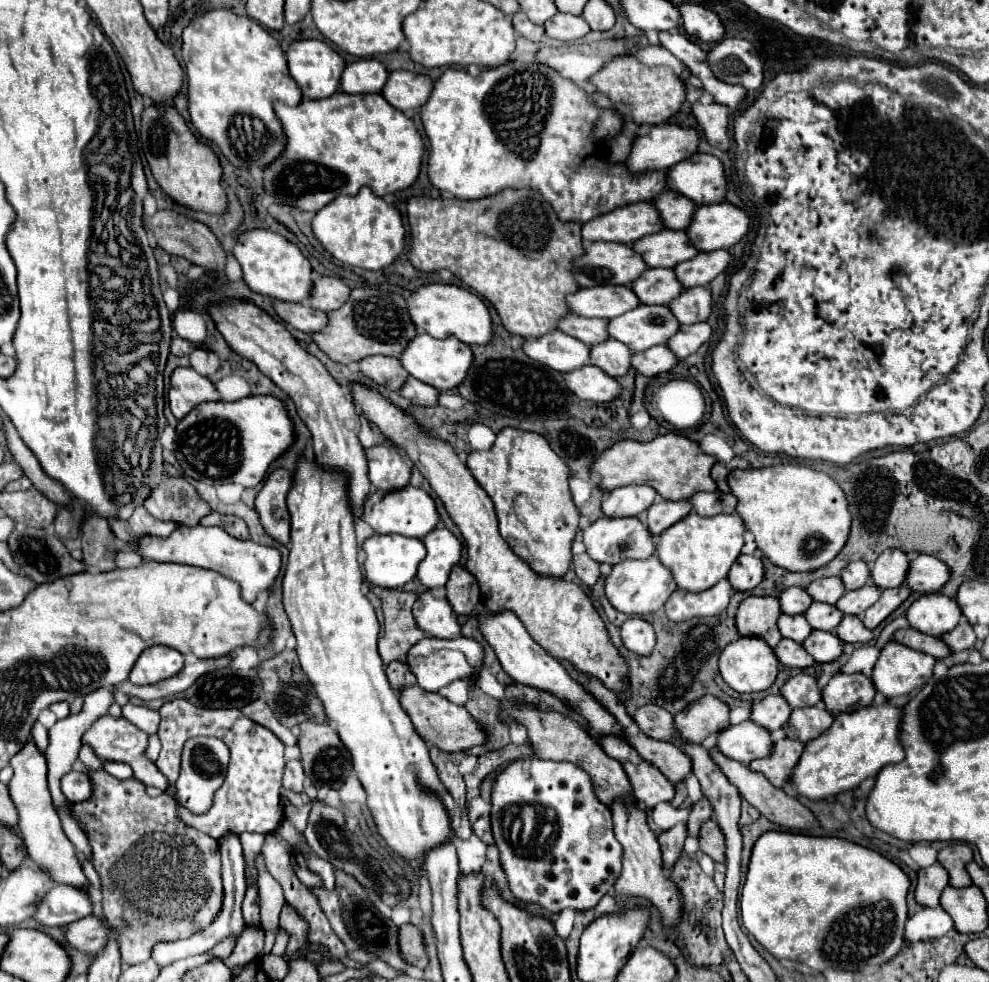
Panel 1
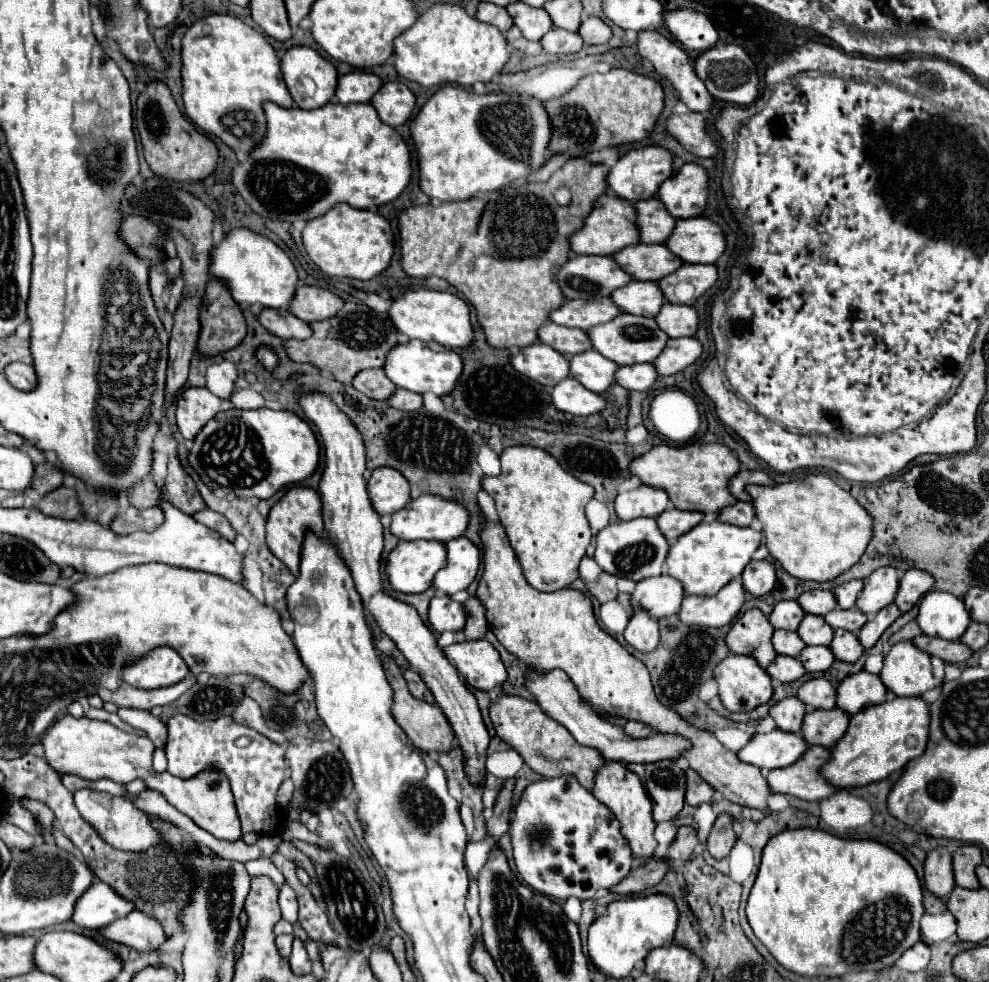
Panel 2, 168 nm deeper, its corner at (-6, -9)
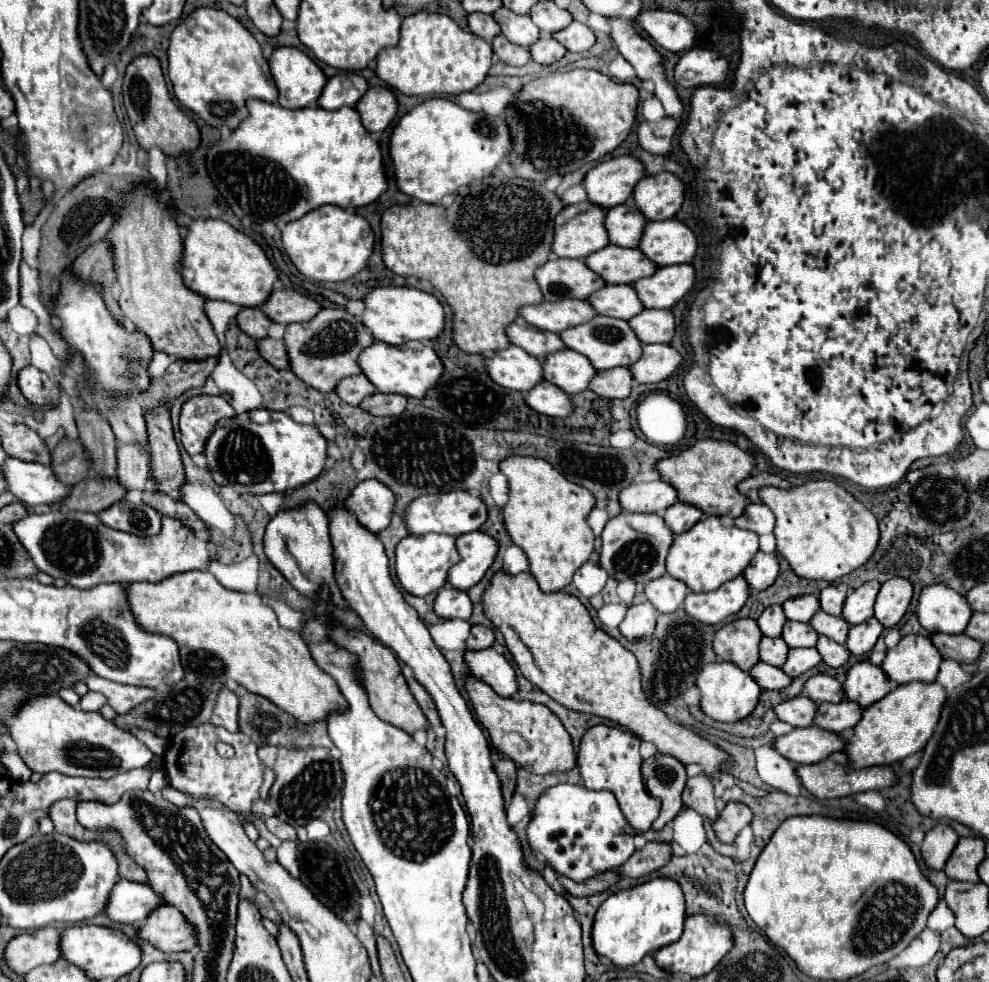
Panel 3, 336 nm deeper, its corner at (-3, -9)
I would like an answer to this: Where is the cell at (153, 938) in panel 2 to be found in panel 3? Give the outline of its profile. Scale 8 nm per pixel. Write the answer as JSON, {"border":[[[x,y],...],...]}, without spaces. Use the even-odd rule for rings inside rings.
{"border":[[[167,905],[157,907],[147,915],[147,919],[137,927],[137,937],[165,953],[189,951],[195,947],[193,931],[185,917],[181,917],[181,911]]]}

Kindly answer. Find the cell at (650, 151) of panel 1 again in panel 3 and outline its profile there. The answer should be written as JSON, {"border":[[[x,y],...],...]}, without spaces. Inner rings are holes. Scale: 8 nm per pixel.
{"border":[[[619,155],[609,161],[597,163],[585,175],[589,201],[607,209],[627,203],[643,177],[645,165],[633,155]]]}

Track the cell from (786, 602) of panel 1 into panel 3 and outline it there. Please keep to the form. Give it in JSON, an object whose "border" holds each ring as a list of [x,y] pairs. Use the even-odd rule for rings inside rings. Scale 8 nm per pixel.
{"border":[[[771,605],[771,607],[767,607],[761,613],[761,617],[757,619],[757,623],[759,623],[763,635],[767,635],[767,637],[779,637],[783,625],[787,623],[787,617],[785,617],[785,611],[783,611],[781,605]]]}

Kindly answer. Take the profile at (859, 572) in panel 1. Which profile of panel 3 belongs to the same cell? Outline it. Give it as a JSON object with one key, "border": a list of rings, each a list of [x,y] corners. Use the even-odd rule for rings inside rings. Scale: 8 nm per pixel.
{"border":[[[837,583],[837,585],[829,585],[821,591],[819,595],[819,603],[821,603],[821,609],[829,615],[841,615],[843,611],[843,603],[847,599],[847,593],[849,593],[849,587],[843,585],[843,583]]]}

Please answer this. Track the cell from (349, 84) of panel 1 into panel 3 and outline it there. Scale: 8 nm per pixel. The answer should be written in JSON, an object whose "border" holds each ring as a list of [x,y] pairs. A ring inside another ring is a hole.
{"border":[[[339,73],[335,77],[331,77],[319,97],[319,105],[323,109],[335,111],[343,105],[347,107],[355,107],[357,101],[365,95],[365,91],[369,89],[367,81],[357,75],[357,73]]]}

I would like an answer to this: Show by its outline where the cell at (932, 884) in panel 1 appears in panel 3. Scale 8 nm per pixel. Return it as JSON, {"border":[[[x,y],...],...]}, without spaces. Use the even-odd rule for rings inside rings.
{"border":[[[937,825],[927,831],[925,841],[921,845],[921,857],[931,871],[941,871],[957,845],[957,833],[949,825]]]}

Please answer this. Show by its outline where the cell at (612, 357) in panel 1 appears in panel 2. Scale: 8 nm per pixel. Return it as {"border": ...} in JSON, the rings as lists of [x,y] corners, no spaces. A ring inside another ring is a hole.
{"border":[[[594,349],[570,355],[568,363],[570,377],[580,381],[588,391],[594,393],[604,393],[614,383],[614,371],[618,369],[616,363],[608,361]]]}

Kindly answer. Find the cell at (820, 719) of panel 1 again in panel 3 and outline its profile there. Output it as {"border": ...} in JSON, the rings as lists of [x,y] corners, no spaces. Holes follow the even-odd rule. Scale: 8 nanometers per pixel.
{"border":[[[841,701],[837,705],[829,705],[829,703],[821,703],[817,707],[813,725],[829,731],[829,733],[841,733],[845,729],[851,729],[861,717],[861,707],[857,703],[851,701]]]}

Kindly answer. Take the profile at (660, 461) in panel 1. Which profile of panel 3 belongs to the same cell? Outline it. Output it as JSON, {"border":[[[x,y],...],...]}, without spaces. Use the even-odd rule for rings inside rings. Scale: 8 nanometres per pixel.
{"border":[[[717,439],[697,441],[693,447],[663,457],[655,463],[655,471],[675,487],[681,503],[695,505],[705,515],[717,515],[717,517],[721,515],[739,517],[743,513],[749,501],[737,491],[737,483],[749,477],[753,467],[755,459],[747,451],[739,449],[729,441],[717,441]]]}

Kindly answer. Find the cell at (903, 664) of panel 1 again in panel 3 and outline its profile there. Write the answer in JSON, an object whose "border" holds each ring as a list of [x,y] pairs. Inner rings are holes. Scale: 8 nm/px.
{"border":[[[905,635],[893,649],[887,651],[881,669],[885,671],[889,681],[897,685],[905,685],[911,681],[933,683],[939,673],[941,661],[943,659],[929,637]]]}

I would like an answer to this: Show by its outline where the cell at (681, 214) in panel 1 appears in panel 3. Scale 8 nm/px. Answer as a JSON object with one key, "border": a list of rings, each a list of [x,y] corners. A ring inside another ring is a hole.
{"border":[[[623,203],[613,209],[607,209],[607,217],[605,217],[605,227],[609,229],[609,239],[611,239],[611,243],[615,243],[619,247],[637,247],[647,223],[649,221],[631,203]]]}

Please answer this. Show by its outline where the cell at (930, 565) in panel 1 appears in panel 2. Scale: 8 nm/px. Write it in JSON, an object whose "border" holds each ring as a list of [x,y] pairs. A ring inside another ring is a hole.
{"border":[[[910,569],[902,575],[900,579],[900,585],[898,585],[898,593],[894,597],[894,605],[900,607],[902,613],[910,611],[922,595],[926,595],[934,585],[934,577],[928,575],[926,571],[920,571],[920,569]]]}

